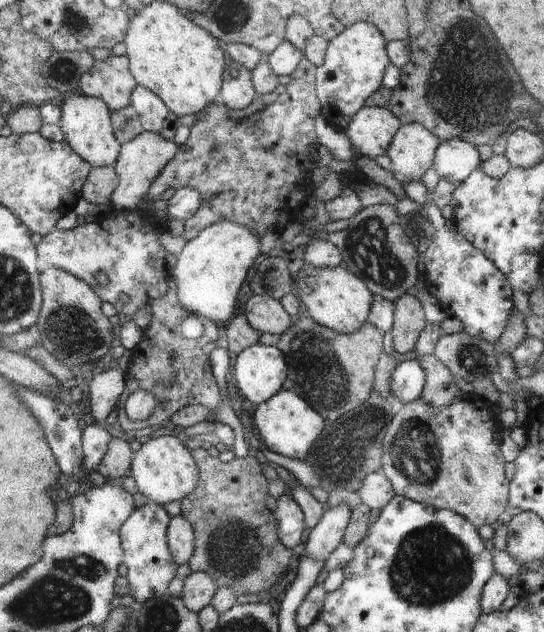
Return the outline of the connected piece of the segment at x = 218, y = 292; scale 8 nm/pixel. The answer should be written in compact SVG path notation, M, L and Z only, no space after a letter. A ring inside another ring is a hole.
M223 221L206 228L197 239L187 242L177 255L172 273L179 288L179 300L189 312L207 316L215 322L227 322L233 318L237 292L245 282L247 270L259 256L259 238L253 229L246 225Z

